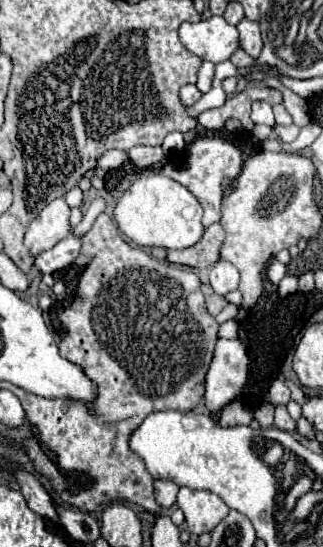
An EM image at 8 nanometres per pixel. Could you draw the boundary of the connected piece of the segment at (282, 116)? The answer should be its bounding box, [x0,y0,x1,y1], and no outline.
[273,103,293,125]

